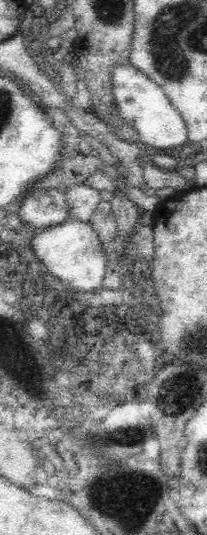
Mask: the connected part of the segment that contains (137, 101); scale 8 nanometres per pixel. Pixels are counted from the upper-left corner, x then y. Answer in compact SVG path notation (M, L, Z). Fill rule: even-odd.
M116 63L109 76L113 102L126 125L130 125L138 133L139 144L146 147L166 150L178 148L186 142L188 136L186 124L178 110L169 101L163 88L156 84L148 75L127 63Z

